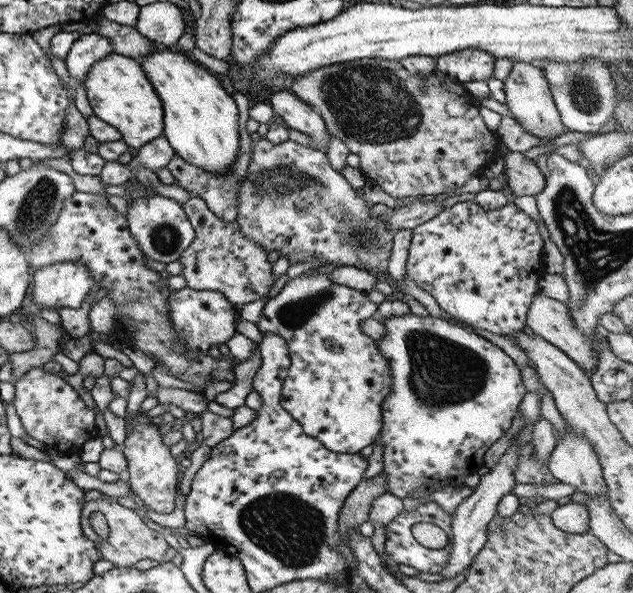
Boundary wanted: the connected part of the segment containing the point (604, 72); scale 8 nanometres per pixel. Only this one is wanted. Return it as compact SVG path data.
M595 57L566 64L545 59L539 66L562 125L570 131L600 133L602 125L613 115L616 99L610 68Z

